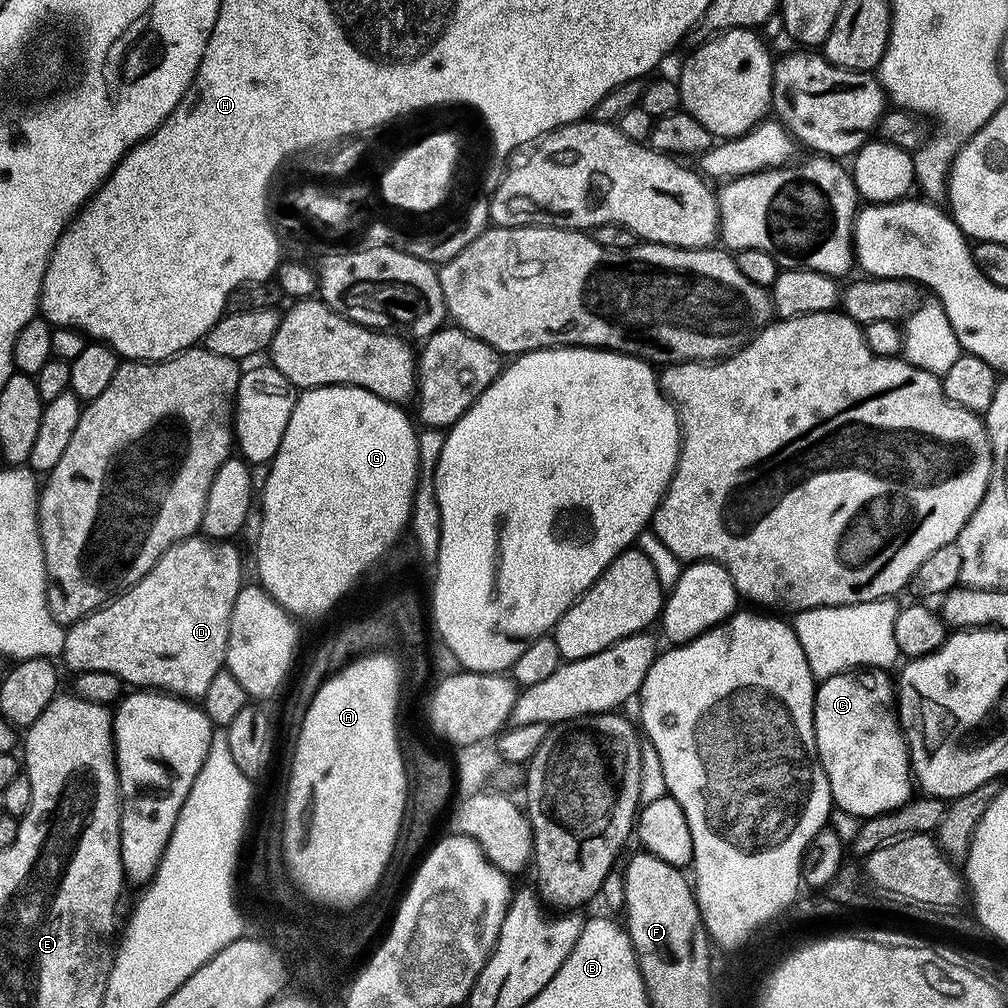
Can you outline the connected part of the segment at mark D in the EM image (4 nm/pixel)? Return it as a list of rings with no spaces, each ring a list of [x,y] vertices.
[[[197,534],[170,546],[138,583],[131,584],[103,608],[67,625],[62,663],[72,672],[105,672],[108,676],[117,676],[136,690],[167,692],[192,702],[199,701],[210,687],[214,674],[225,667],[234,598],[238,598],[245,583],[244,564],[234,545]]]

